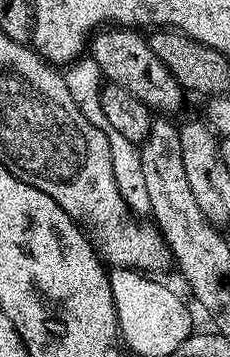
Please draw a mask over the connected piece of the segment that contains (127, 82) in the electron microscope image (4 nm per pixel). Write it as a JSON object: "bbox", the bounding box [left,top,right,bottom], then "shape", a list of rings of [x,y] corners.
{"bbox":[88,28,184,115],"shape":[[[103,28],[91,37],[88,43],[89,57],[96,60],[103,79],[132,92],[136,100],[140,100],[151,111],[161,112],[163,115],[173,115],[173,110],[182,106],[184,91],[178,85],[176,76],[168,72],[168,68],[152,52],[149,41],[141,38],[139,31],[134,28]]]}

